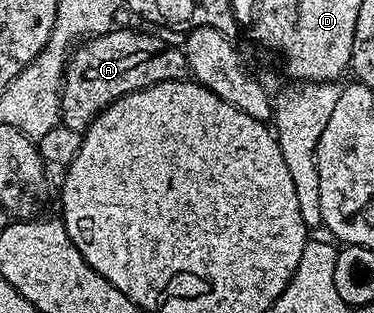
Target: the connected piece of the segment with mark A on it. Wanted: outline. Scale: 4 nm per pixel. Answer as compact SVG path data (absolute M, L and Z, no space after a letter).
M114 28L106 34L92 35L74 49L65 66L60 125L84 132L92 124L93 117L106 110L117 98L136 90L146 90L160 82L184 79L189 73L184 49L180 45L172 46L153 34Z

